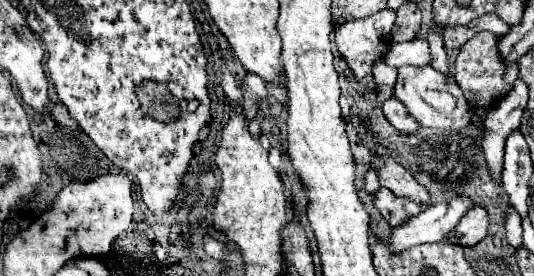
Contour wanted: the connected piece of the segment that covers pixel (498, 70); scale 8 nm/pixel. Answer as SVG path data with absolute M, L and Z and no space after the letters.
M482 32L470 38L462 48L456 58L456 74L454 80L462 88L464 96L468 98L468 104L472 108L492 108L496 100L500 100L512 86L502 80L506 64L500 60L498 48L496 48L498 38L492 36L492 32Z

